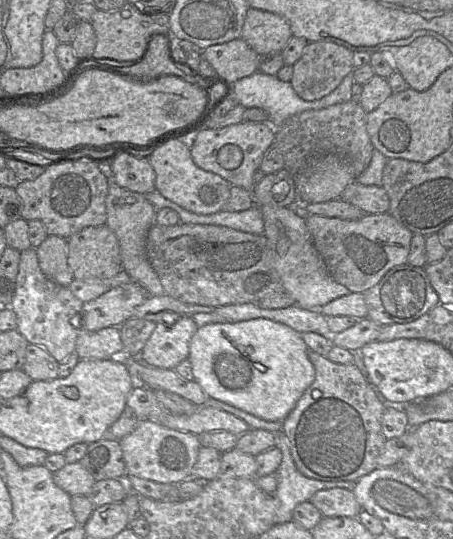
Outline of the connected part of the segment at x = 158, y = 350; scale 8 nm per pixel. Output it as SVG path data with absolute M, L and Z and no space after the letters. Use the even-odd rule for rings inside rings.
M183 316L173 325L157 324L141 351L140 360L149 366L175 369L188 359L190 341L197 329L191 316Z

